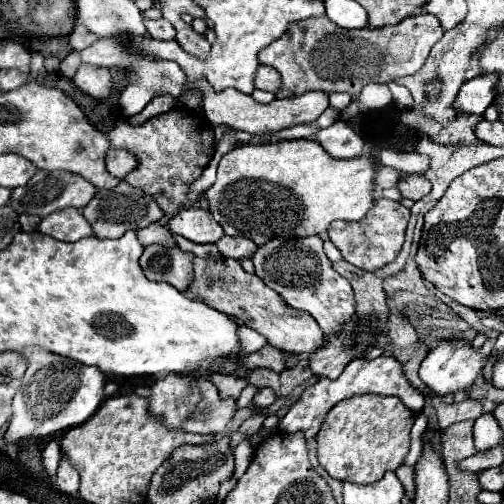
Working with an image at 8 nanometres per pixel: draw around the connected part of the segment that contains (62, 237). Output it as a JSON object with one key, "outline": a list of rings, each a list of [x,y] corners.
{"outline":[[[74,207],[60,209],[58,213],[44,217],[38,225],[38,231],[58,241],[78,241],[92,235],[90,223],[84,219],[80,209]]]}

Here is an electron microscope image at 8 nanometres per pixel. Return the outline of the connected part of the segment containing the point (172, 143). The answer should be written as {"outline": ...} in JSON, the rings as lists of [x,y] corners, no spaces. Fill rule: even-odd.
{"outline":[[[174,107],[168,113],[156,115],[140,125],[119,121],[106,133],[106,137],[114,147],[106,153],[108,173],[150,193],[166,215],[174,215],[186,203],[186,193],[192,181],[198,179],[202,169],[208,165],[214,143],[210,123],[202,113],[188,107]]]}

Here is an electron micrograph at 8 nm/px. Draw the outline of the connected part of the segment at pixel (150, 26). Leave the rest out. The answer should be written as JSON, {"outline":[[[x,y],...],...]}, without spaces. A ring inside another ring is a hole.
{"outline":[[[144,19],[144,25],[148,29],[148,35],[152,39],[164,39],[164,41],[170,41],[176,37],[176,29],[172,27],[170,21],[166,19],[158,19],[158,21],[150,21],[150,19]]]}

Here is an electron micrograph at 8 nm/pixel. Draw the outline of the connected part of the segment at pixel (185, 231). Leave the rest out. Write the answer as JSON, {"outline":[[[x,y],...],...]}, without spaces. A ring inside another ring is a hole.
{"outline":[[[192,207],[174,215],[168,221],[168,229],[194,243],[216,243],[224,235],[222,227],[214,221],[212,213],[200,207]]]}

